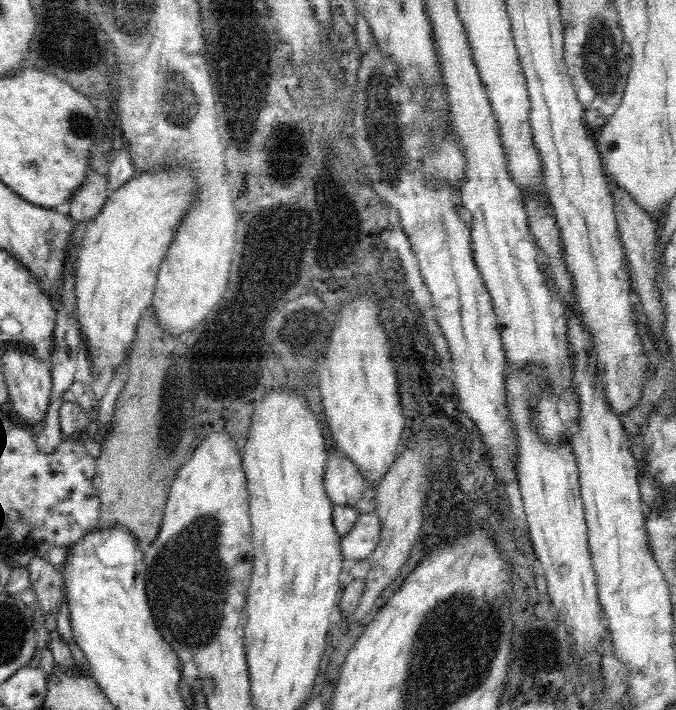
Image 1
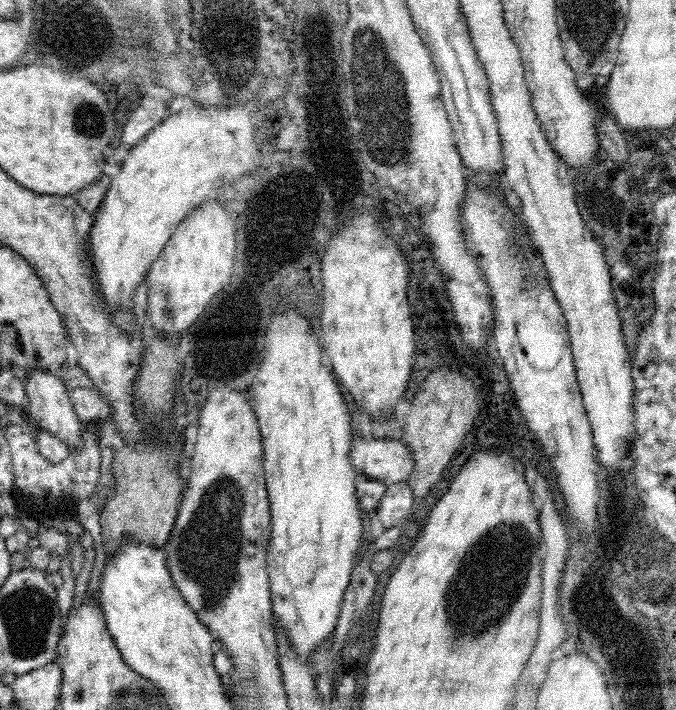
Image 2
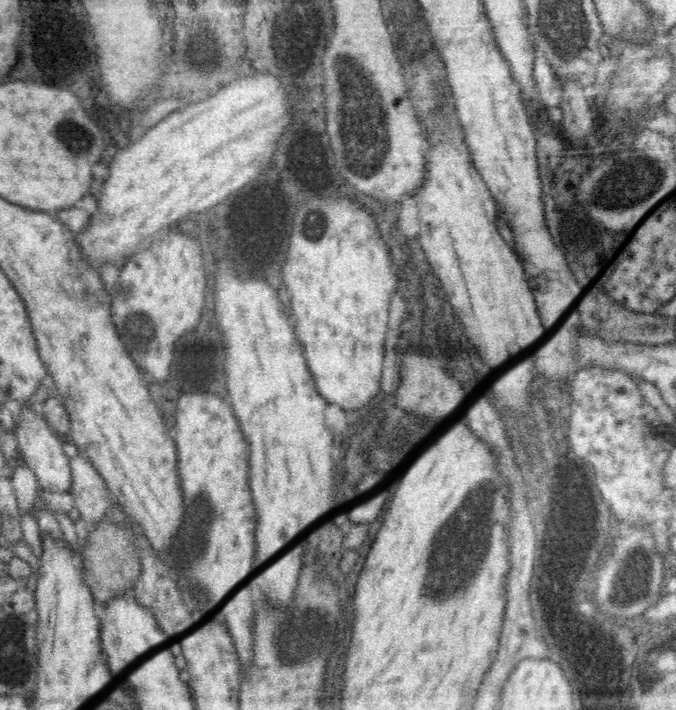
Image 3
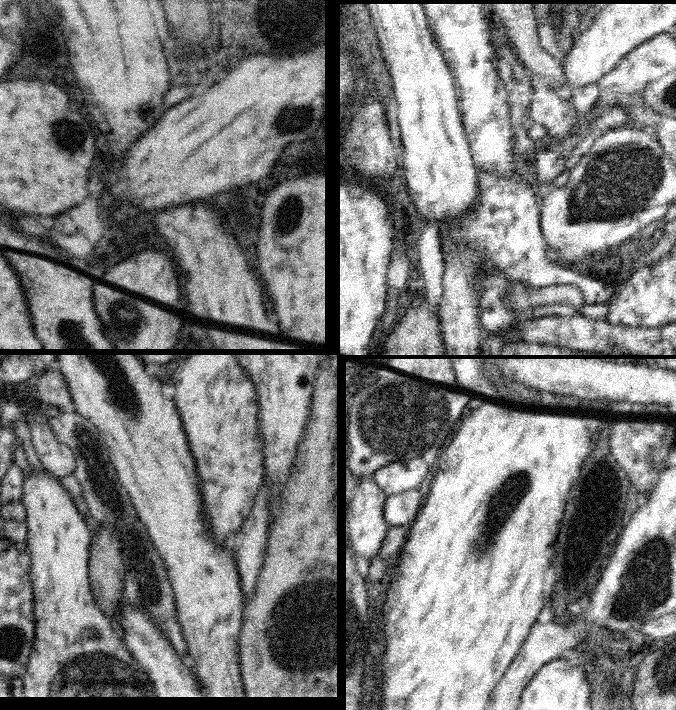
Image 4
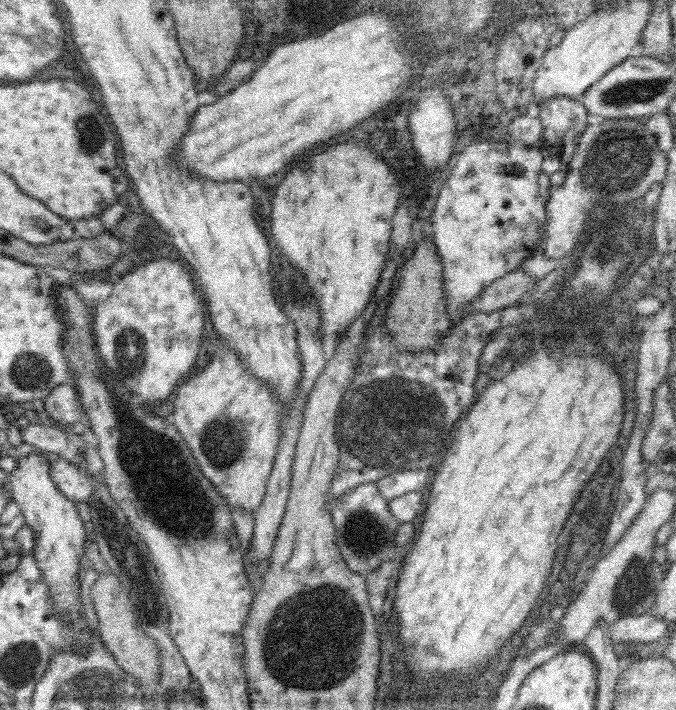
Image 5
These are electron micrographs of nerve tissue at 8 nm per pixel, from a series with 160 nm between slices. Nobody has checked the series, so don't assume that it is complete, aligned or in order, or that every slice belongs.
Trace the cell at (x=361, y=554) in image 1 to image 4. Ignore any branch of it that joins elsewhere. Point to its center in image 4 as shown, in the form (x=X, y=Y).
(x=401, y=509)

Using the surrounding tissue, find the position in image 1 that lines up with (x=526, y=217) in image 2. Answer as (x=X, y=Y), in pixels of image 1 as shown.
(x=527, y=253)

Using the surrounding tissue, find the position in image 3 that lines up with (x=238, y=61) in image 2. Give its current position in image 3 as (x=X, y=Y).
(x=211, y=75)

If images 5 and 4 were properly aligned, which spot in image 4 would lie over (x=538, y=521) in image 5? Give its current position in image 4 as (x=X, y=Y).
(x=547, y=515)

